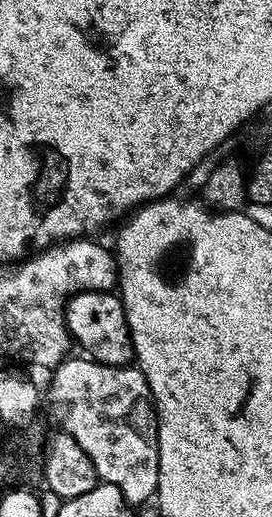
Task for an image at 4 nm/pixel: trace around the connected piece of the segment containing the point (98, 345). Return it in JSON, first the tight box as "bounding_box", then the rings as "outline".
{"bounding_box":[63,288,135,366],"outline":[[[83,288],[78,292],[80,294],[72,293],[66,299],[63,311],[67,321],[67,331],[70,332],[74,345],[78,349],[80,346],[83,349],[80,351],[91,361],[99,362],[103,366],[132,365],[135,362],[135,349],[125,316],[125,308],[118,293],[90,288]]]}

